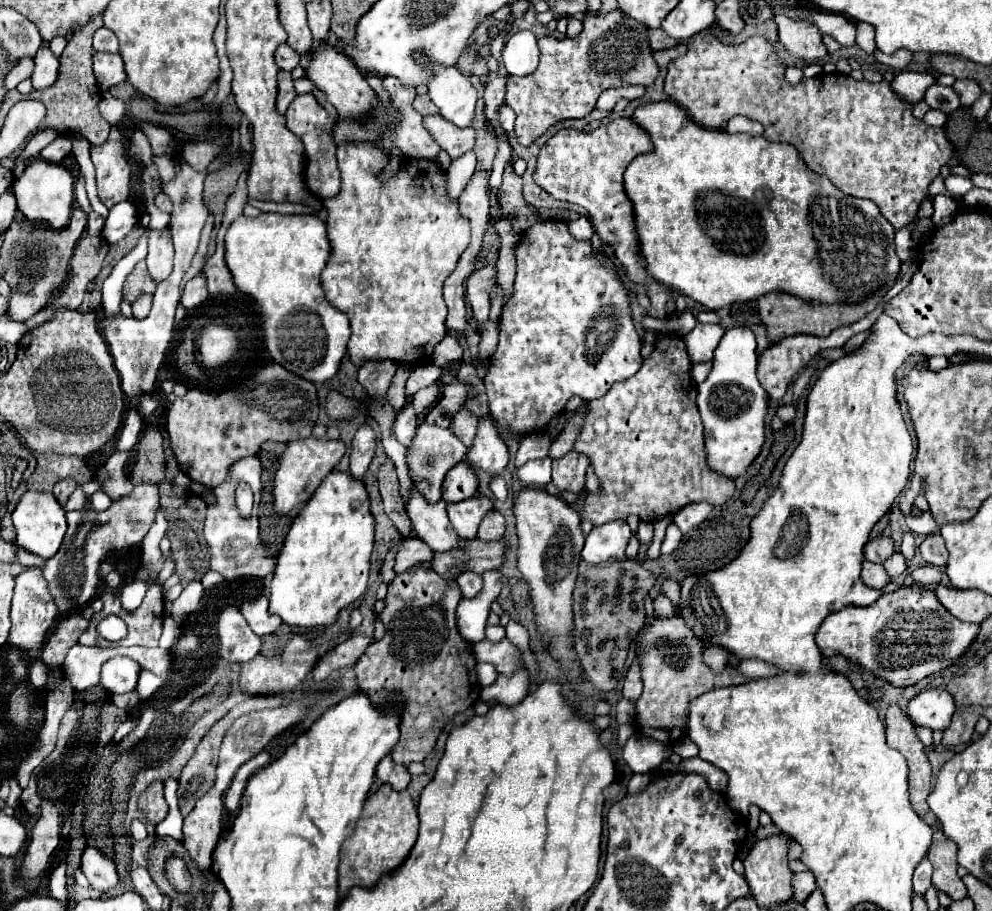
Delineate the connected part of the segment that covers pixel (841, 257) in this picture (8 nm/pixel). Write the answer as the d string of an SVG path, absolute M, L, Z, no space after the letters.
M660 101L660 103L648 103L640 105L632 119L650 131L654 153L638 155L624 173L624 185L630 201L634 203L634 215L636 215L636 233L640 239L640 251L646 259L646 271L660 283L682 291L690 299L702 303L704 307L716 311L724 305L738 303L738 301L754 301L766 293L782 291L788 295L796 295L804 301L814 303L854 303L864 301L868 295L872 295L876 289L884 287L892 277L898 277L900 271L900 259L894 251L894 227L884 221L878 207L868 199L856 199L848 197L842 191L838 191L826 177L810 171L804 161L800 159L798 151L792 145L786 143L770 143L764 137L750 137L746 133L730 135L726 131L712 131L706 127L696 125L676 103L672 101Z

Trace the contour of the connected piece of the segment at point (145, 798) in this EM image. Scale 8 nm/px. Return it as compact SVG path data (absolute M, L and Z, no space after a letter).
M152 783L138 801L138 807L146 813L150 823L160 823L168 813L168 803L166 803L162 791L164 791L162 783Z

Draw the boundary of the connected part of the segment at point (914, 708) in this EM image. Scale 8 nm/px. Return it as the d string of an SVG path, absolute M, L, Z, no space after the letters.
M930 689L916 695L910 703L906 713L916 721L916 725L930 727L930 729L948 729L950 719L956 711L954 697L946 689Z

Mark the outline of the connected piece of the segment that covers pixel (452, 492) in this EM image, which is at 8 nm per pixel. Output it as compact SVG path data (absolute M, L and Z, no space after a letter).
M466 461L456 463L446 473L442 491L444 491L442 499L446 503L456 503L456 501L464 501L464 499L474 497L478 491L478 477L476 477L474 469Z

